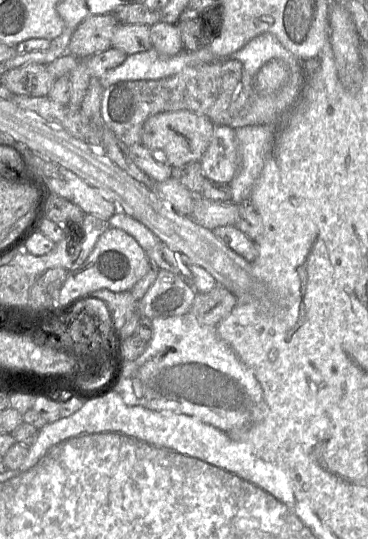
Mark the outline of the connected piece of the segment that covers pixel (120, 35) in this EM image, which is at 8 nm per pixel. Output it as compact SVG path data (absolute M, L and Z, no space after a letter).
M119 24L112 36L112 47L127 55L151 49L150 26L145 24Z

